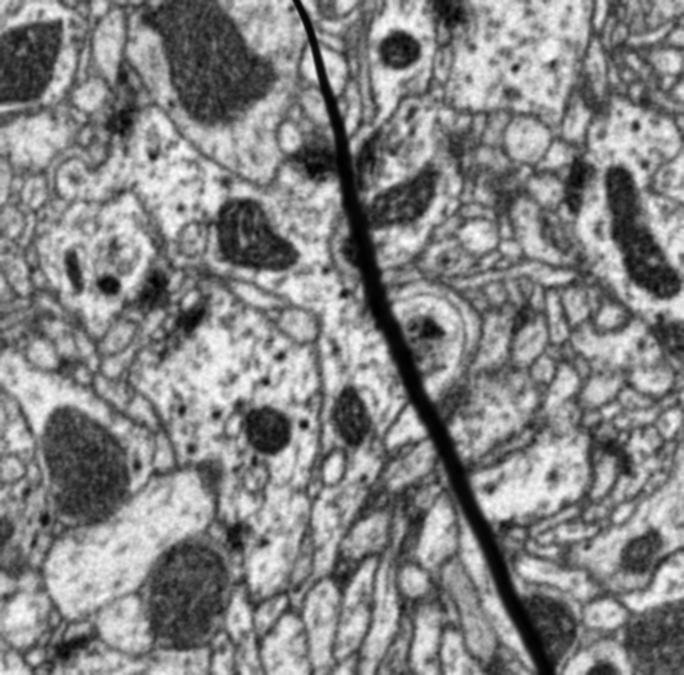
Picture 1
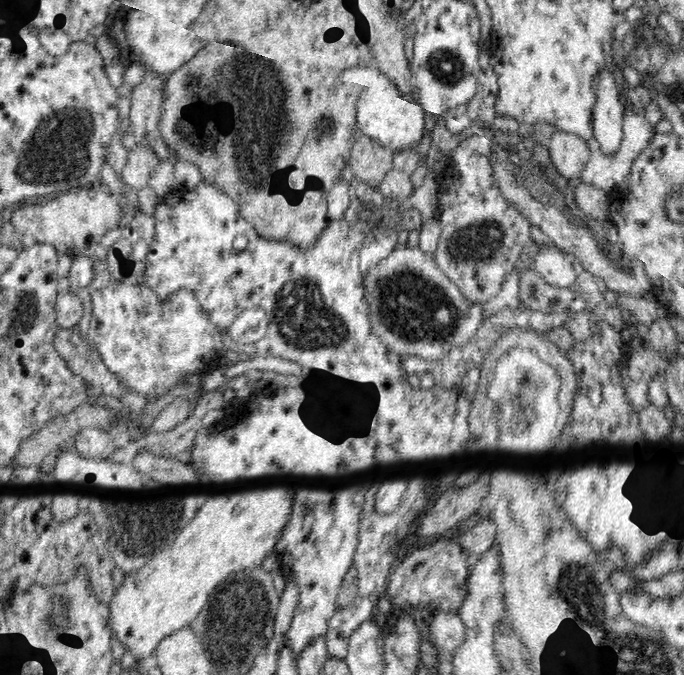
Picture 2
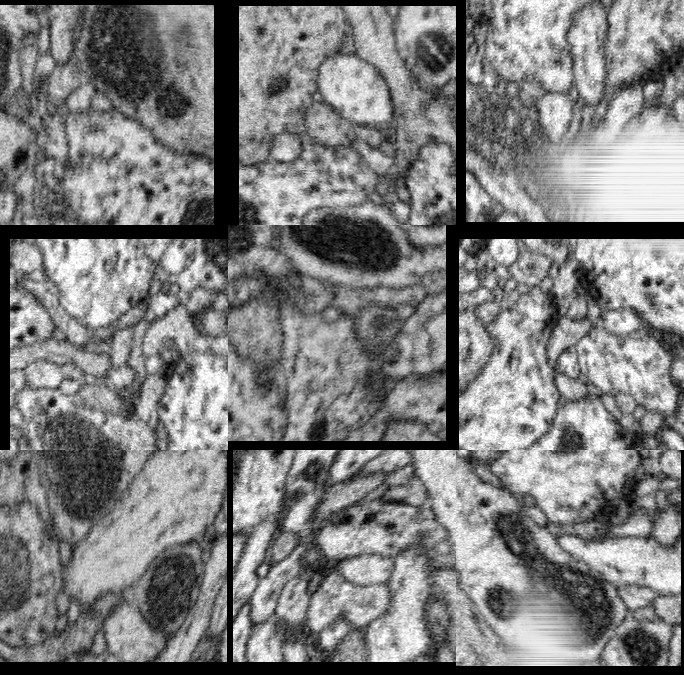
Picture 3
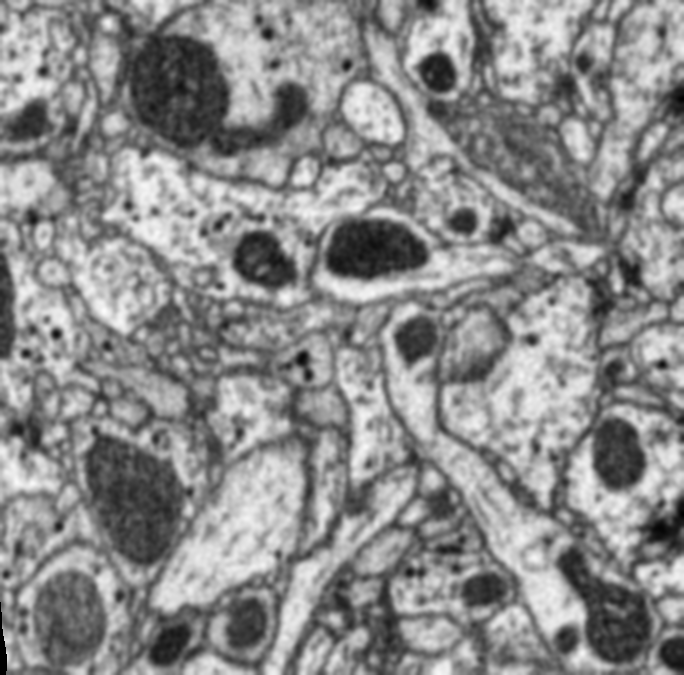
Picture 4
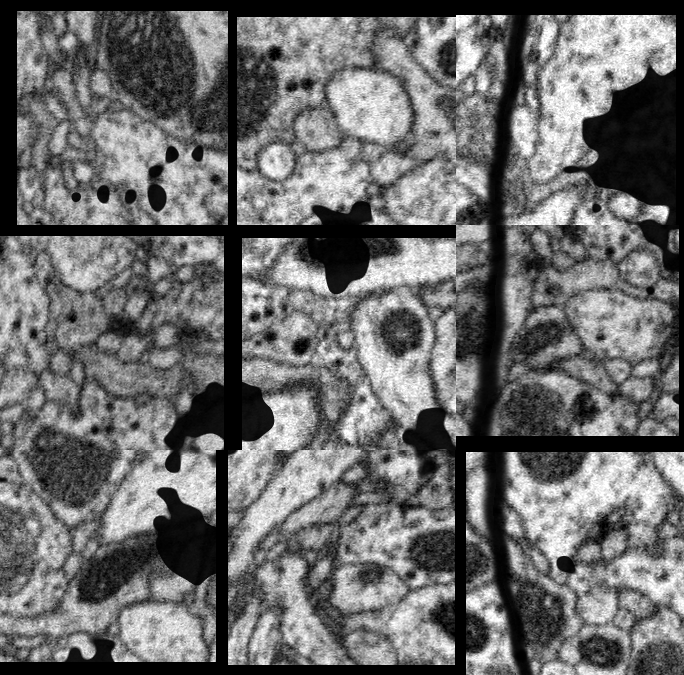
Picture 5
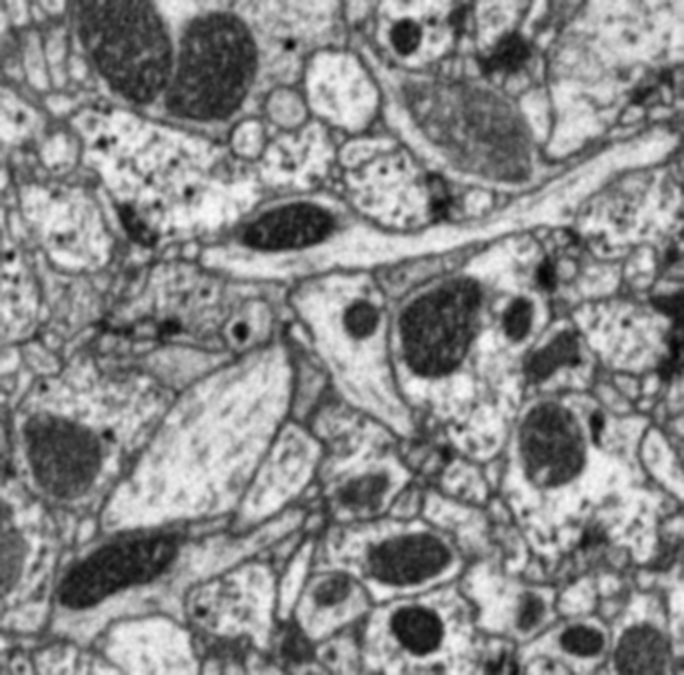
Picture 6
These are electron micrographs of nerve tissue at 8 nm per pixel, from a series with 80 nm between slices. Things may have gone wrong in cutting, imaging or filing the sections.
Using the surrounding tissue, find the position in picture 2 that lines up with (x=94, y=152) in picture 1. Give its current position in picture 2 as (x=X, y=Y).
(x=146, y=238)

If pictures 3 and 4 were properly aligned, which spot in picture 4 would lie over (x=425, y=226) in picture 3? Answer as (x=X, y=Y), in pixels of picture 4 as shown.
(x=456, y=233)

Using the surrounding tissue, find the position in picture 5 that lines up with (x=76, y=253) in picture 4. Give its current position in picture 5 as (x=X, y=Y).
(x=64, y=208)

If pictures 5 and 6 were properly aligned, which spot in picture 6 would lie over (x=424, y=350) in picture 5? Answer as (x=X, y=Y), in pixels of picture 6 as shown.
(x=382, y=340)

